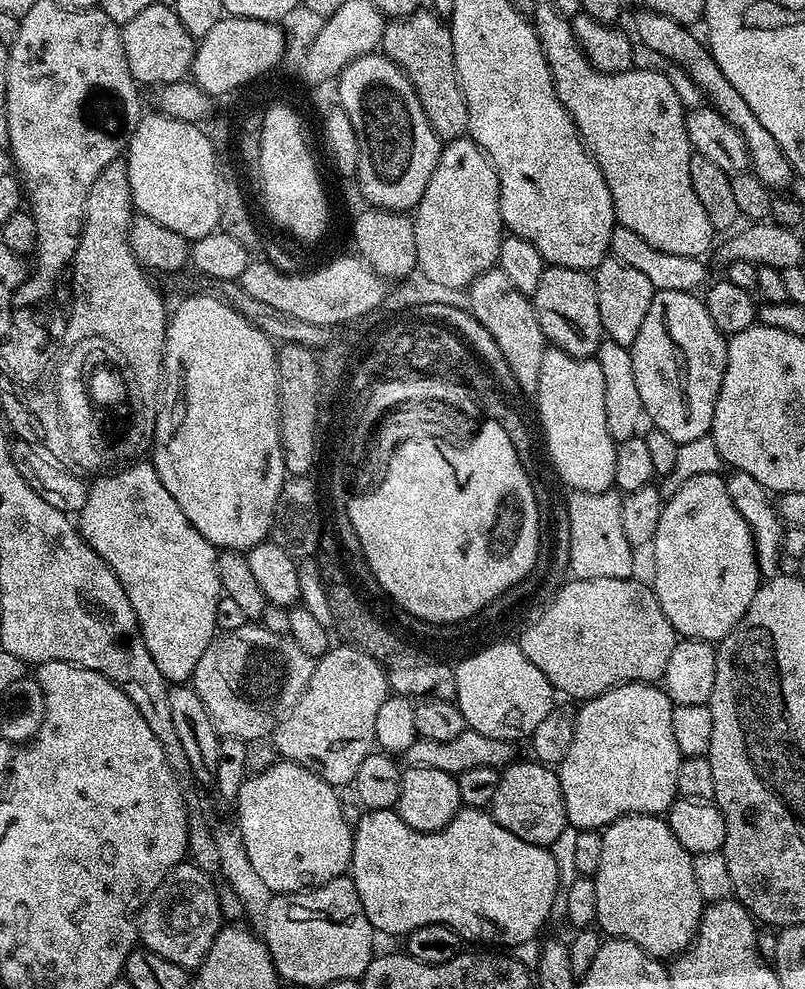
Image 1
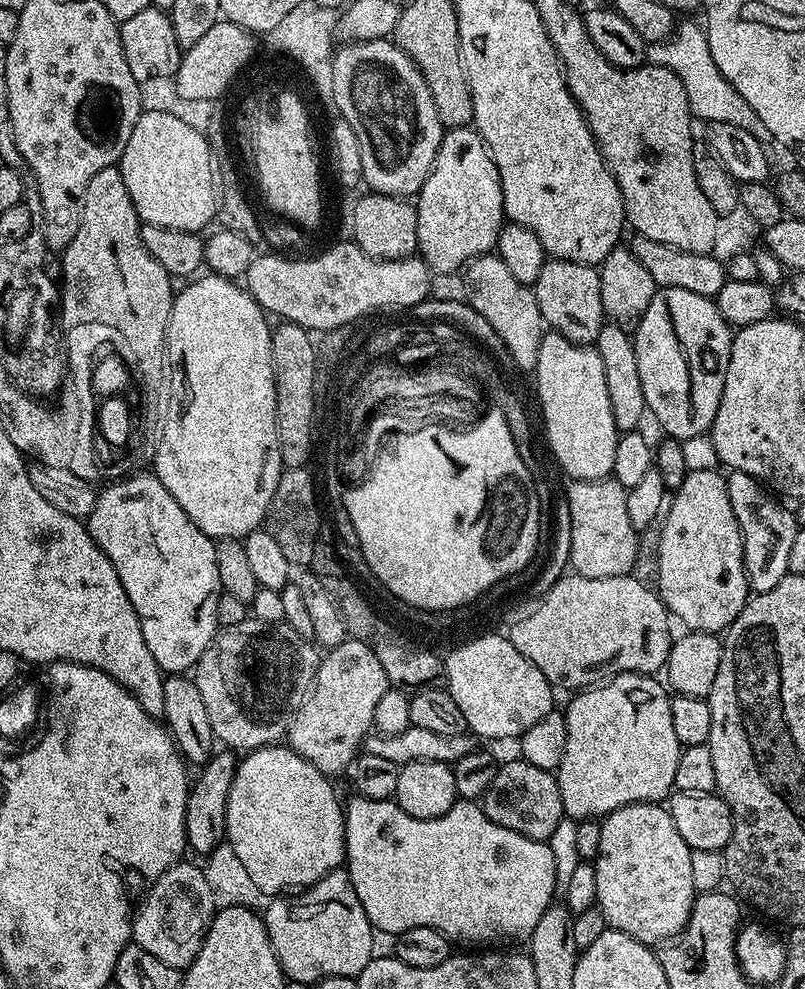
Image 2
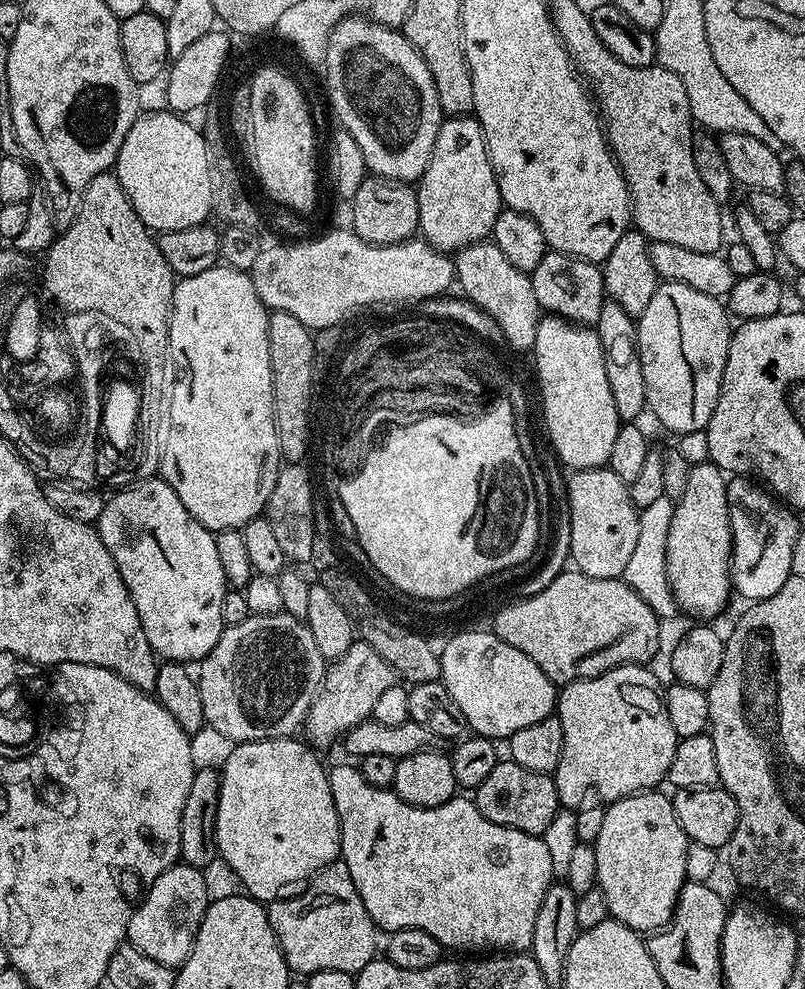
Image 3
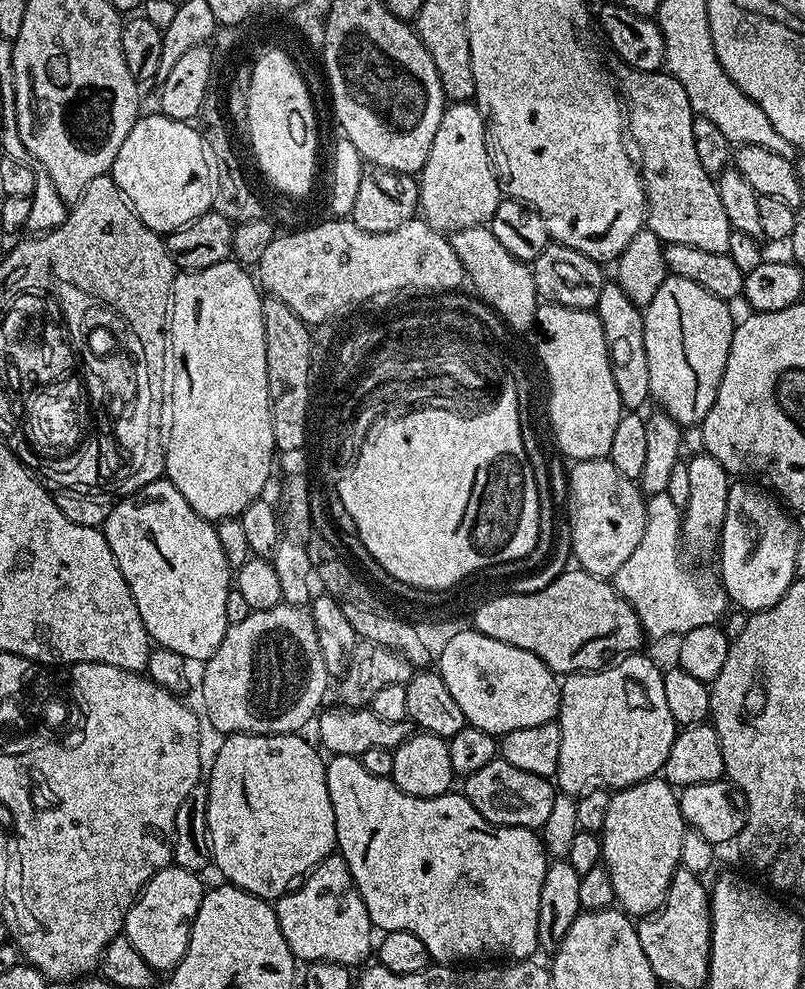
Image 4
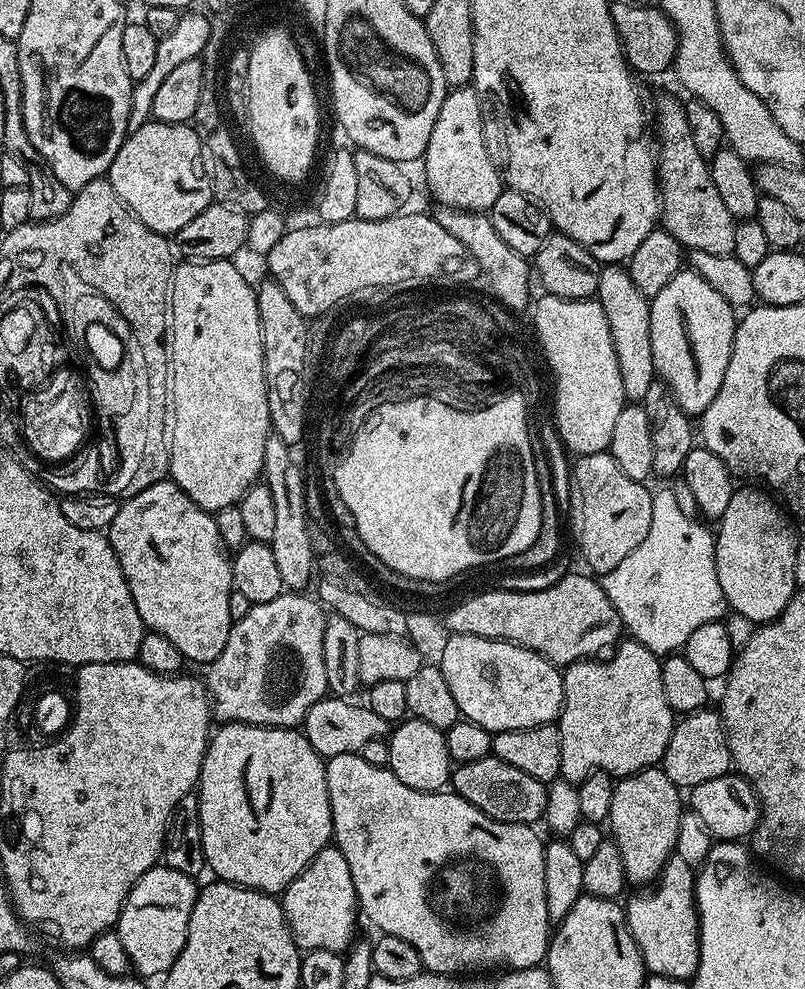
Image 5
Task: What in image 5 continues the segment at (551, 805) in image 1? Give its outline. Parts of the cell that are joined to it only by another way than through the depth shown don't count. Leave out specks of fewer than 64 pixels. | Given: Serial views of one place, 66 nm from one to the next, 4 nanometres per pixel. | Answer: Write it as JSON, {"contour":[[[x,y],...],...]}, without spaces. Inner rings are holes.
{"contour":[[[491,754],[486,758],[478,758],[478,762],[456,764],[452,769],[450,788],[456,796],[466,798],[470,806],[482,810],[482,814],[498,822],[535,825],[544,819],[548,785],[538,778],[530,778],[530,774],[525,774],[510,766],[510,762],[502,762]]]}

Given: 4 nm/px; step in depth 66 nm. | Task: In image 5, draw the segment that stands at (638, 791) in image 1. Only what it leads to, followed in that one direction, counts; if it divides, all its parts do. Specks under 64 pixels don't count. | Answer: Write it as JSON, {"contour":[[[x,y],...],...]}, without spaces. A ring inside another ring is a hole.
{"contour":[[[633,638],[625,639],[616,650],[617,652],[608,661],[600,660],[604,658],[580,660],[576,664],[567,665],[562,672],[564,678],[564,709],[560,712],[558,721],[558,727],[562,734],[562,766],[560,767],[560,776],[577,786],[592,772],[608,772],[614,778],[623,778],[632,776],[636,772],[641,772],[643,768],[659,765],[664,759],[664,751],[670,742],[670,734],[674,727],[674,713],[672,707],[666,702],[666,694],[662,694],[661,657],[652,653],[646,646]]]}

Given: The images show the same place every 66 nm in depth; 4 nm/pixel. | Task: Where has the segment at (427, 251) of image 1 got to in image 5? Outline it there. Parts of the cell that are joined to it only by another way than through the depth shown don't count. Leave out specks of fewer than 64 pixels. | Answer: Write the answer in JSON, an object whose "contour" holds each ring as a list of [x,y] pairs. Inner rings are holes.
{"contour":[[[465,86],[449,91],[448,97],[442,102],[442,110],[434,121],[434,130],[430,130],[430,142],[422,157],[424,176],[432,183],[432,194],[440,200],[441,205],[448,208],[465,210],[491,210],[496,201],[498,191],[498,173],[496,164],[488,158],[488,143],[482,135],[482,113],[480,99],[475,88]]]}

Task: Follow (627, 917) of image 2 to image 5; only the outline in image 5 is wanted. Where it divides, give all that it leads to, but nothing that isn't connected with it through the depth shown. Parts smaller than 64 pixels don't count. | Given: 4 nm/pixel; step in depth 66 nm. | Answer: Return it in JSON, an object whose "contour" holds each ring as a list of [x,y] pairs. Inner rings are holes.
{"contour":[[[660,766],[643,768],[632,776],[617,779],[615,786],[606,824],[611,839],[615,840],[622,854],[622,866],[628,875],[627,883],[651,885],[676,850],[678,822],[682,811],[681,789],[670,782],[670,778],[666,778]]]}

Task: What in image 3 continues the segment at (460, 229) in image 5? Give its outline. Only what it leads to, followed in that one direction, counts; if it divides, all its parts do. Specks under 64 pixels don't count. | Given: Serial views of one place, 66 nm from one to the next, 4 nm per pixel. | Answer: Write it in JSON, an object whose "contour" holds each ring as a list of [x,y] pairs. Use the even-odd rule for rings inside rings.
{"contour":[[[474,242],[455,253],[455,283],[460,284],[463,295],[469,302],[481,308],[487,316],[492,316],[505,335],[506,342],[517,353],[528,352],[538,338],[538,322],[542,319],[542,309],[538,298],[534,298],[532,277],[527,272],[512,265],[502,250],[491,242]]]}

